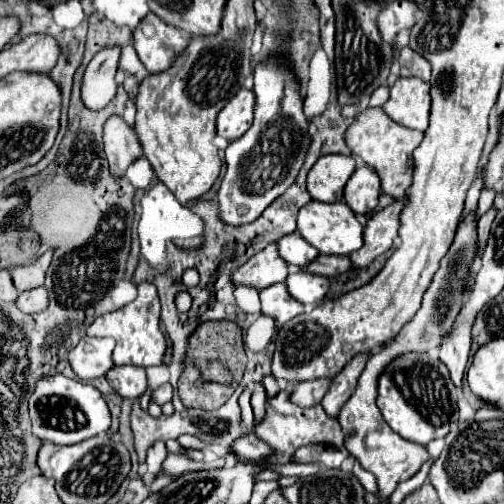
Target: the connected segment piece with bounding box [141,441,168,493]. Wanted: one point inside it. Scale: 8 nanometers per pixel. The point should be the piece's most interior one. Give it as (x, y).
(157, 453)

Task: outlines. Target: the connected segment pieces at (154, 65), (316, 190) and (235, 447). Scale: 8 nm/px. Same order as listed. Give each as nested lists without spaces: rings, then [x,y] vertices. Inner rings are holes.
[[[147,13],[133,33],[133,47],[149,73],[161,73],[169,69],[187,43],[189,37],[183,37],[181,29],[165,23],[153,13]]]
[[[345,155],[321,157],[307,175],[307,191],[315,201],[337,203],[343,199],[343,189],[351,173],[355,171],[355,159]]]
[[[253,433],[235,439],[231,445],[231,451],[237,459],[263,459],[271,455],[271,449]]]

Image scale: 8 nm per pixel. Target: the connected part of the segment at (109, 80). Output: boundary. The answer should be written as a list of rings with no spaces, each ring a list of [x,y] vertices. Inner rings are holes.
[[[107,47],[99,51],[87,65],[81,83],[81,99],[87,109],[101,111],[115,97],[117,83],[113,77],[117,71],[119,55],[121,55],[119,47]]]

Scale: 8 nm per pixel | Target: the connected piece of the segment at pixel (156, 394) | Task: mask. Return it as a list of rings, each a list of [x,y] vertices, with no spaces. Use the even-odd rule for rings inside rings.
[[[165,383],[152,392],[150,401],[153,401],[158,405],[164,405],[166,402],[171,401],[173,396],[172,392],[173,387],[171,384]]]

